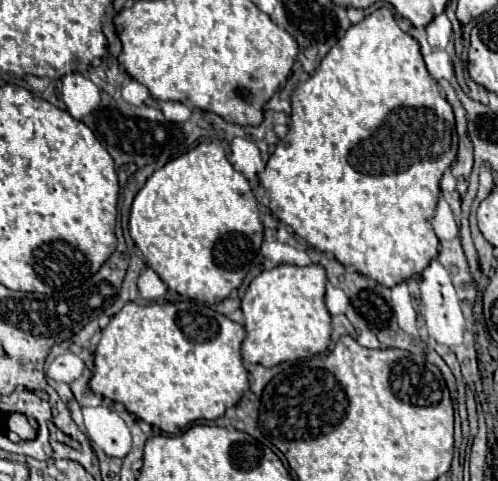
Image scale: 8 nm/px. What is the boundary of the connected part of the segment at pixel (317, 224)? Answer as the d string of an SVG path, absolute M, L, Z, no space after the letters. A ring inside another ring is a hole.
M381 7L373 11L369 17L365 17L361 23L351 25L345 37L321 59L319 69L313 77L309 77L305 83L297 85L295 93L291 95L291 125L289 133L277 143L275 153L269 157L267 167L259 174L260 184L263 185L267 197L269 197L269 209L273 215L289 225L299 237L303 237L311 247L323 253L331 253L339 263L355 267L361 275L385 285L395 287L401 281L407 281L409 277L421 273L429 261L437 255L439 239L431 227L433 211L437 207L439 197L439 181L447 169L451 169L453 161L457 159L457 133L455 133L455 115L449 105L449 101L441 95L437 81L427 73L427 67L423 63L419 43L403 33L393 19L391 11Z

